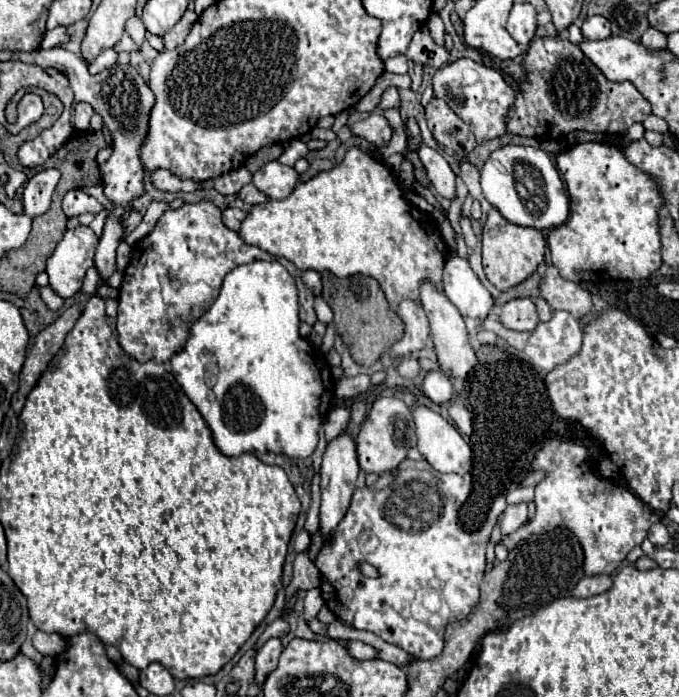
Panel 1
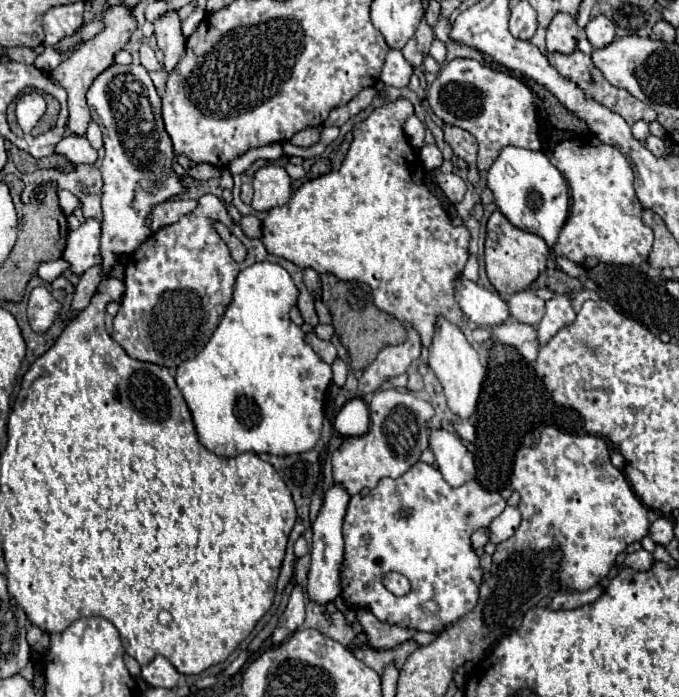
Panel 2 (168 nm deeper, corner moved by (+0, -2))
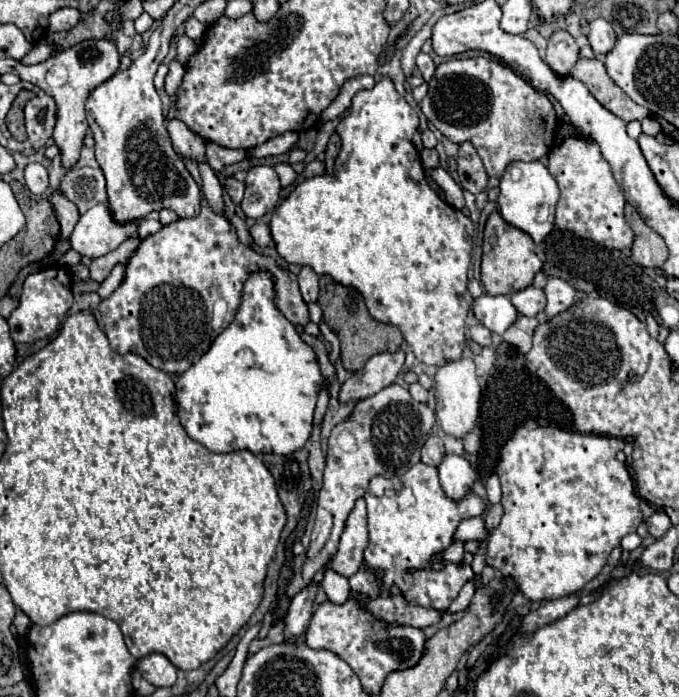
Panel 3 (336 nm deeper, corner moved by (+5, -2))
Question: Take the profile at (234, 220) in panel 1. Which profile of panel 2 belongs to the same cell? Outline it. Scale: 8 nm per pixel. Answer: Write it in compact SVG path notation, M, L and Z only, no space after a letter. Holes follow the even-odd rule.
M243 216L239 226L243 228L243 232L249 238L261 238L261 220L259 218L255 218L255 216Z

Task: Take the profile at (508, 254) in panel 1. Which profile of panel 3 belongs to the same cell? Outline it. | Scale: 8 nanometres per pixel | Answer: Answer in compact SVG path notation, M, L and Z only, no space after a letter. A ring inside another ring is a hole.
M494 210L488 216L488 222L484 228L484 254L482 254L482 286L484 286L484 290L494 296L498 296L498 294L510 296L518 290L524 290L532 284L534 274L538 274L542 270L542 264L544 264L544 250L538 248L526 232L506 224L502 220L502 216Z

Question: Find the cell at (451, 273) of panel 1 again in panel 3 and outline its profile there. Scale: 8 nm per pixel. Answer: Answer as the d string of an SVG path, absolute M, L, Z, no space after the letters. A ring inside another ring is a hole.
M482 294L480 298L472 300L470 310L478 318L478 322L482 322L490 332L496 332L496 334L504 334L504 330L518 316L518 312L512 306L512 302L510 302L508 296Z

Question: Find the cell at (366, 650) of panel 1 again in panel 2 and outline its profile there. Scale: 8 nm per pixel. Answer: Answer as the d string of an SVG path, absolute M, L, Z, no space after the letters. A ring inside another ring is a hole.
M355 608L355 616L357 622L363 626L365 634L369 636L371 648L375 650L391 650L417 634L417 630L413 628L403 628L399 624L383 624L373 616L369 608Z

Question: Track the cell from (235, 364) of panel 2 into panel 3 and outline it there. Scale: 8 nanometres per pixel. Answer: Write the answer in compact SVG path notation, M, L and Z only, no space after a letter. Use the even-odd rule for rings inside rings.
M256 270L248 276L248 280L244 282L244 288L242 288L242 302L240 302L240 308L234 316L234 320L228 324L228 328L216 336L216 340L212 342L212 346L208 348L208 352L196 362L192 364L184 374L178 376L176 380L176 404L178 404L178 418L180 418L180 424L184 426L186 434L200 442L202 446L206 446L210 452L236 452L236 450L250 450L252 454L292 454L296 450L300 450L312 436L312 416L314 416L314 408L316 408L316 396L318 396L318 390L320 390L320 384L322 384L322 376L320 376L320 364L318 364L318 358L314 354L314 350L302 342L302 338L298 336L298 332L294 330L292 322L288 322L282 312L278 310L276 302L274 302L274 278L268 270Z

